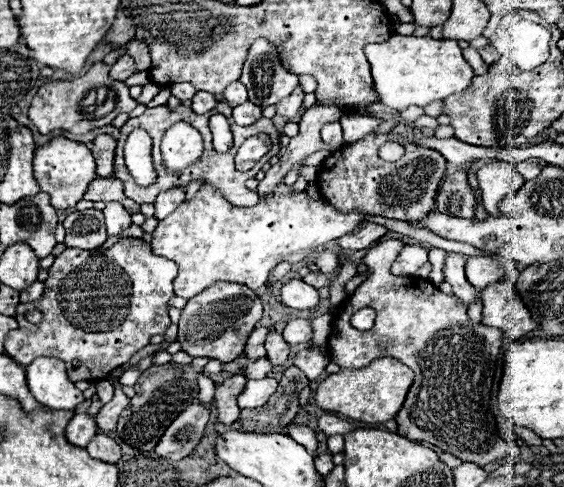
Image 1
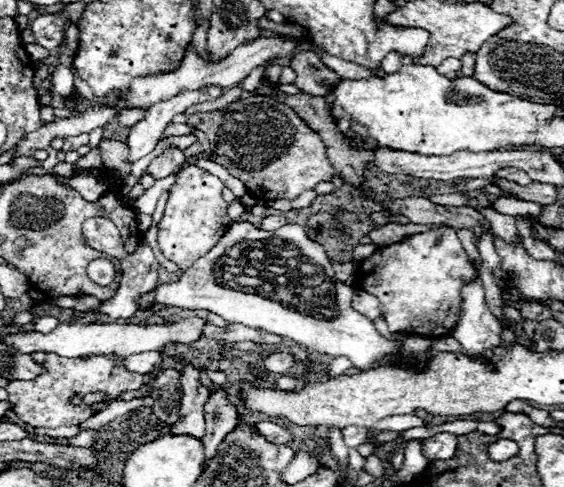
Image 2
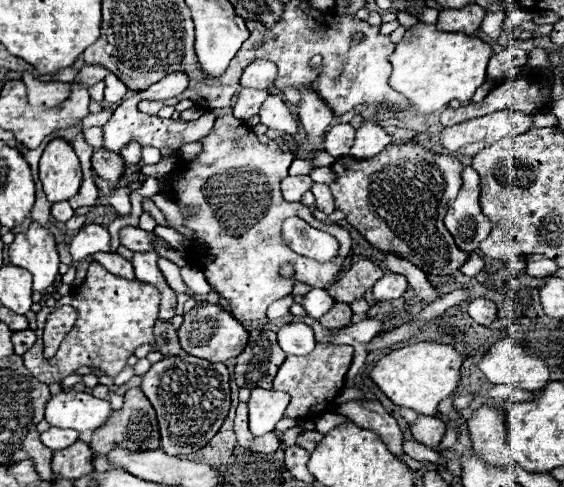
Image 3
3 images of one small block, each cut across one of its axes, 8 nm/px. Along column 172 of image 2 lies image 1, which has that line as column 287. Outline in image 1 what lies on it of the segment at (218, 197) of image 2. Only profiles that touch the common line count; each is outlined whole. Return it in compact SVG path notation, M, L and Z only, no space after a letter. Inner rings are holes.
M284 180L274 188L270 196L262 196L256 206L250 208L238 208L224 200L220 190L214 190L210 184L204 184L194 198L184 200L168 218L160 220L156 230L152 232L152 252L158 256L164 256L168 260L174 260L178 264L178 276L174 280L174 292L182 298L192 298L204 288L208 288L214 282L238 282L246 284L248 288L256 290L266 284L268 272L280 264L280 262L302 262L308 258L314 248L328 244L332 240L338 240L340 236L352 232L358 224L366 222L368 214L360 210L342 212L334 208L332 204L324 200L312 200L306 196L306 192L292 192L292 186L288 186Z

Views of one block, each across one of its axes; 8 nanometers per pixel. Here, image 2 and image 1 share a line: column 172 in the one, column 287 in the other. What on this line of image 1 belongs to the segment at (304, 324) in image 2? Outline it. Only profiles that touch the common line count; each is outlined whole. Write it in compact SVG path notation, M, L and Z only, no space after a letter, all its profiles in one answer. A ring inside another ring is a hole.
M300 278L286 282L280 290L280 298L282 298L284 306L296 308L296 310L312 310L320 300L318 290Z

